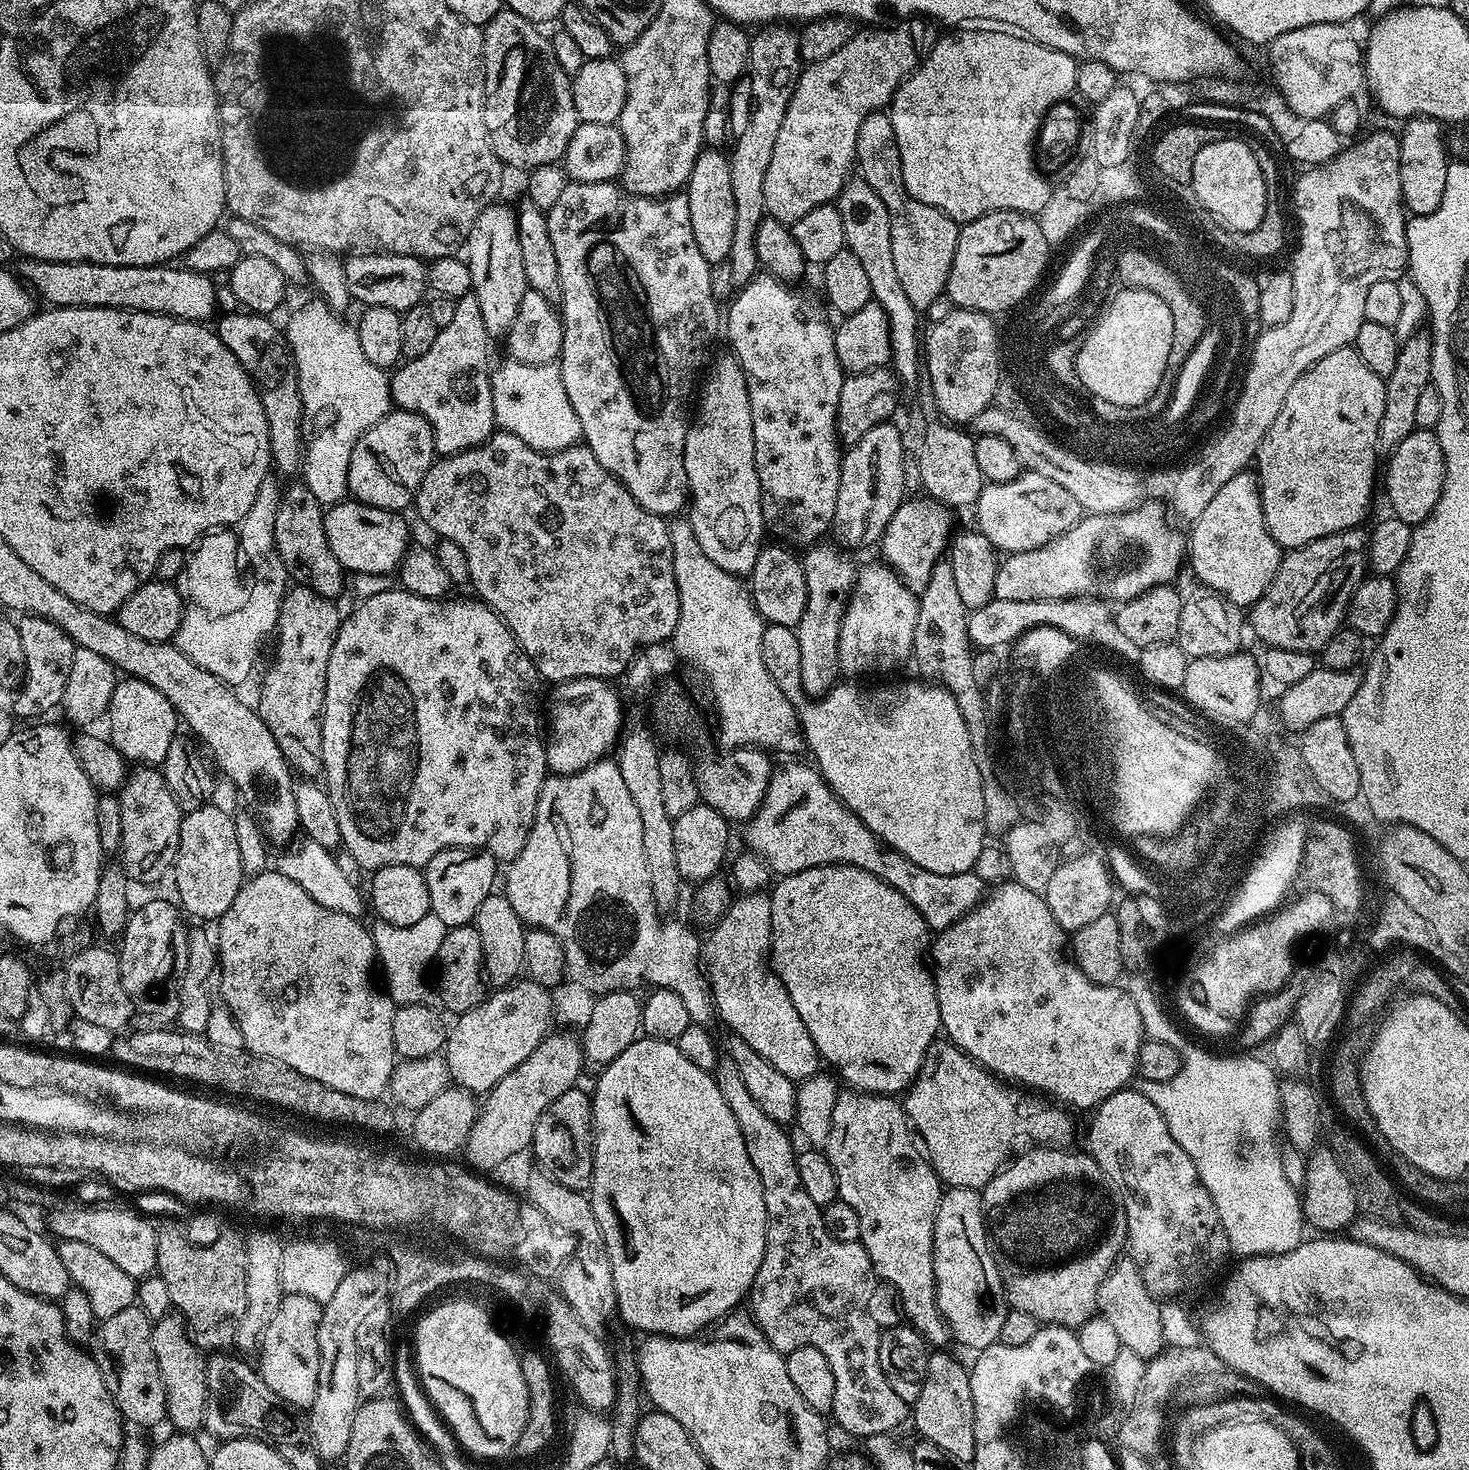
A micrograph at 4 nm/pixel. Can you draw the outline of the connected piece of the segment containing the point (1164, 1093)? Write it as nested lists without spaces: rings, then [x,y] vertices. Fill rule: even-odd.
[[[1204,1048],[1198,1052],[1182,1052],[1182,1063],[1178,1074],[1174,1074],[1174,1078],[1170,1078],[1166,1082],[1140,1080],[1138,1090],[1143,1096],[1150,1098],[1150,1102],[1154,1102],[1154,1106],[1158,1106],[1158,1110],[1162,1114],[1174,1142],[1178,1142],[1178,1146],[1182,1146],[1182,1150],[1186,1150],[1186,1154],[1190,1154],[1190,1162],[1194,1162],[1194,1170],[1198,1170],[1198,1178],[1202,1182],[1202,1186],[1206,1186],[1206,1190],[1218,1210],[1218,1218],[1222,1218],[1222,1226],[1226,1230],[1229,1249],[1235,1255],[1237,1252],[1237,1257],[1240,1258],[1245,1256],[1277,1256],[1283,1252],[1294,1250],[1305,1239],[1304,1228],[1306,1229],[1306,1221],[1302,1207],[1302,1196],[1298,1189],[1292,1186],[1289,1179],[1285,1177],[1280,1156],[1282,1148],[1280,1144],[1276,1145],[1276,1130],[1278,1134],[1278,1129],[1282,1124],[1280,1084],[1278,1083],[1277,1073],[1267,1059],[1259,1060],[1258,1057],[1254,1056],[1256,1054],[1240,1055],[1244,1056],[1215,1056],[1210,1050]]]

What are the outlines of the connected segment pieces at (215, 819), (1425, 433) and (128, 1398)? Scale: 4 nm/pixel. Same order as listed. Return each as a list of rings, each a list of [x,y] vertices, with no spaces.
[[[209,802],[198,810],[183,813],[174,865],[179,907],[187,915],[189,912],[200,920],[212,922],[219,921],[220,916],[230,910],[230,902],[234,902],[240,885],[246,879],[242,858],[238,858],[236,821],[214,805]]]
[[[1417,428],[1406,434],[1402,442],[1393,448],[1387,457],[1388,469],[1382,472],[1382,488],[1388,495],[1391,515],[1402,518],[1402,522],[1418,525],[1438,506],[1438,498],[1444,489],[1444,455],[1435,431],[1431,428]]]
[[[133,1306],[99,1321],[94,1337],[94,1359],[102,1374],[102,1382],[106,1382],[106,1390],[110,1390],[114,1406],[129,1425],[141,1424],[144,1428],[163,1425],[168,1415],[166,1390],[154,1358],[153,1323],[143,1309]]]

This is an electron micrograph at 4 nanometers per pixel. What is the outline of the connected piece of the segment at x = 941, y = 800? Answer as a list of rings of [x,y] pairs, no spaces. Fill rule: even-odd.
[[[838,682],[826,695],[815,702],[809,702],[799,713],[798,724],[804,733],[807,751],[812,751],[811,763],[822,779],[832,788],[845,808],[856,816],[872,831],[876,839],[883,842],[894,852],[902,853],[910,862],[918,862],[922,870],[934,870],[934,874],[962,874],[973,871],[977,867],[980,855],[984,852],[984,784],[979,774],[977,749],[962,714],[958,710],[958,702],[940,685],[931,682],[920,684],[888,684],[885,688],[859,688],[856,682]]]

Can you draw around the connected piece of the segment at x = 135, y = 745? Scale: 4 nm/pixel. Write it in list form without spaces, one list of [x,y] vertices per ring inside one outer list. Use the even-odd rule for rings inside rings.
[[[136,676],[117,679],[106,713],[108,720],[107,739],[121,752],[124,759],[136,766],[160,766],[170,750],[170,742],[178,735],[176,708],[162,694],[154,690],[150,682],[139,680]]]

